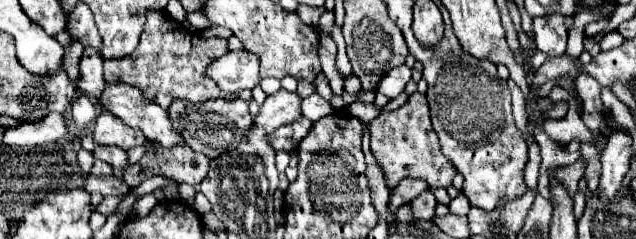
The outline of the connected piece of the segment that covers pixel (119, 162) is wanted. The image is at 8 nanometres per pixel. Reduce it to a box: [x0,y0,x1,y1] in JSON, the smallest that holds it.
[94,148,128,168]

